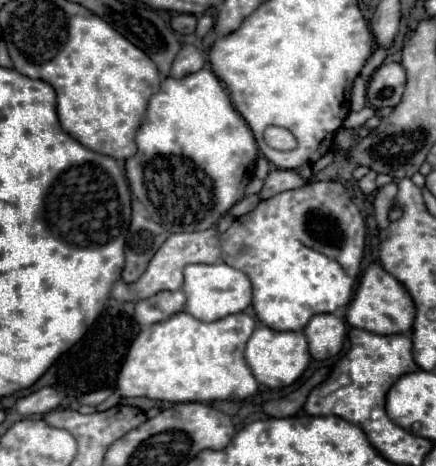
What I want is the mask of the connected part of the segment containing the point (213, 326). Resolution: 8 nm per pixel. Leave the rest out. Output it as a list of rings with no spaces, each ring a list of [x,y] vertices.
[[[180,311],[166,321],[154,323],[132,341],[118,375],[118,393],[122,397],[148,397],[170,403],[242,401],[258,389],[254,375],[246,369],[246,361],[242,361],[242,349],[254,327],[254,319],[246,313],[206,323]]]

